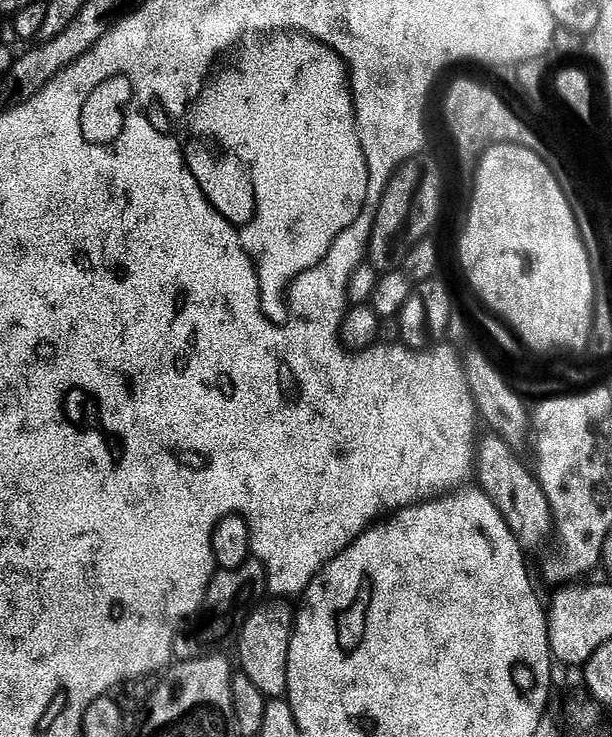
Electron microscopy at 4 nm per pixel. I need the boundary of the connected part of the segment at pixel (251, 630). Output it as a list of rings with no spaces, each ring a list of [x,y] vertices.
[[[284,602],[265,603],[257,608],[256,613],[246,622],[240,635],[238,653],[240,652],[239,671],[265,698],[284,698],[288,695],[288,659],[290,658],[290,642],[294,631],[294,612]]]

